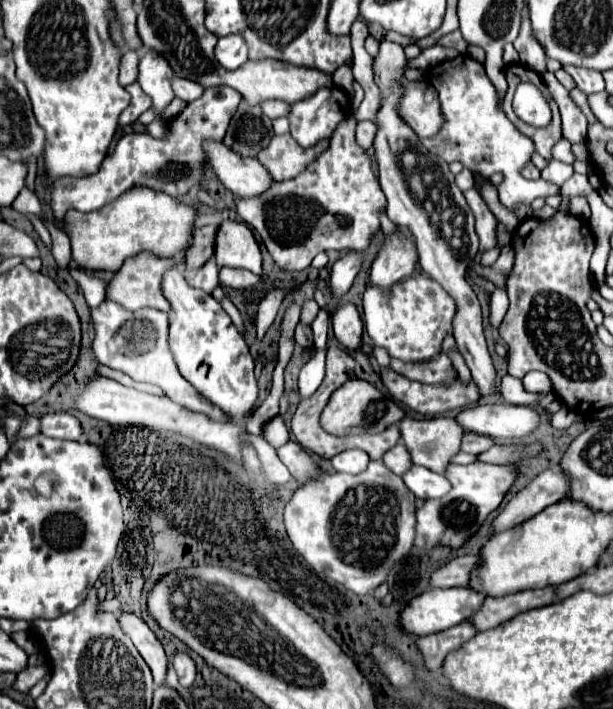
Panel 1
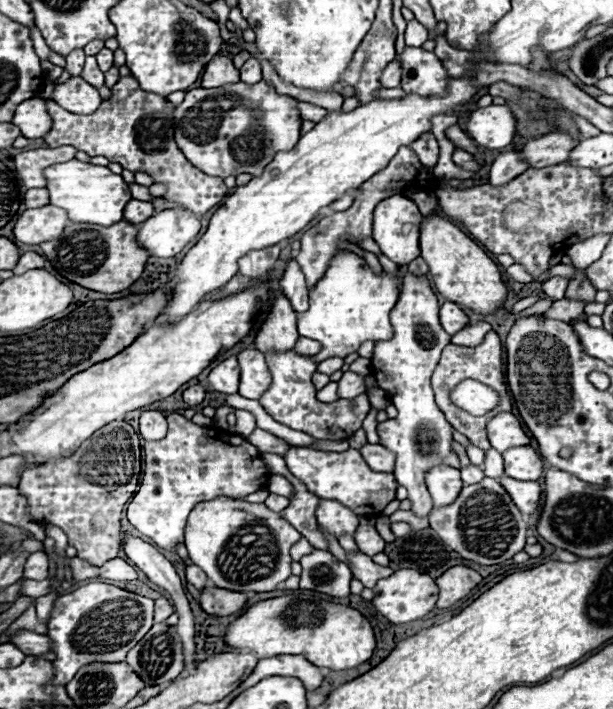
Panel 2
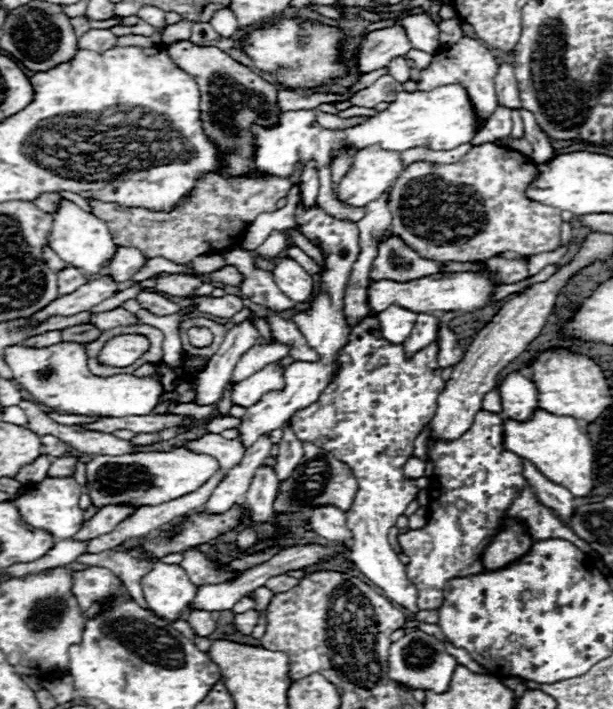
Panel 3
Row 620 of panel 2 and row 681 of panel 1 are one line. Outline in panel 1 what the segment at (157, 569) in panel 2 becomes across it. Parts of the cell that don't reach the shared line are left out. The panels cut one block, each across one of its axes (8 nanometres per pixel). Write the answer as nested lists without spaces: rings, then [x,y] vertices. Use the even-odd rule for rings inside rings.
[[[180,652],[180,654],[174,656],[174,668],[176,668],[176,674],[178,674],[178,682],[184,688],[190,688],[194,678],[196,678],[196,664],[194,664],[194,660],[188,654]]]

